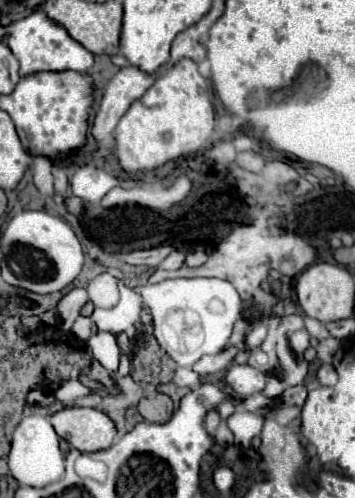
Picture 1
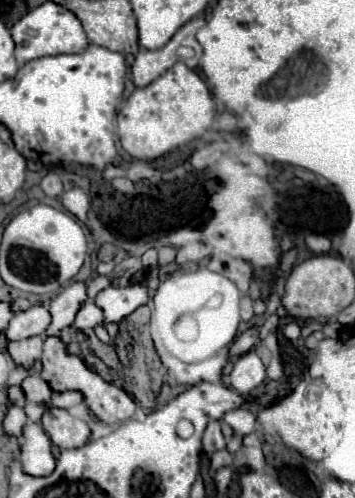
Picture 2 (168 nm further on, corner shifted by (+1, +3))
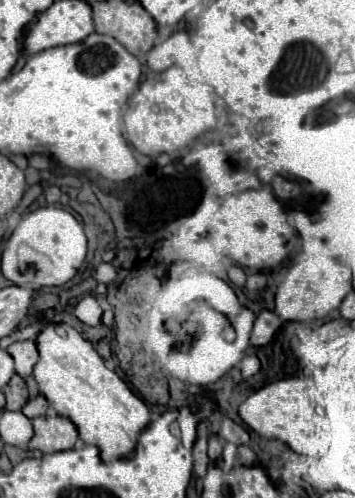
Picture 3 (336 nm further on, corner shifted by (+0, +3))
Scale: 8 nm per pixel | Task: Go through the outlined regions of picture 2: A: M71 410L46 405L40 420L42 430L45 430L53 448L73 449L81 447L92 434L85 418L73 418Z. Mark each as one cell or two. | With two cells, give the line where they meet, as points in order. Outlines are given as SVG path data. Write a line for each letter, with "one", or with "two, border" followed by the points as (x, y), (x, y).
A: one

